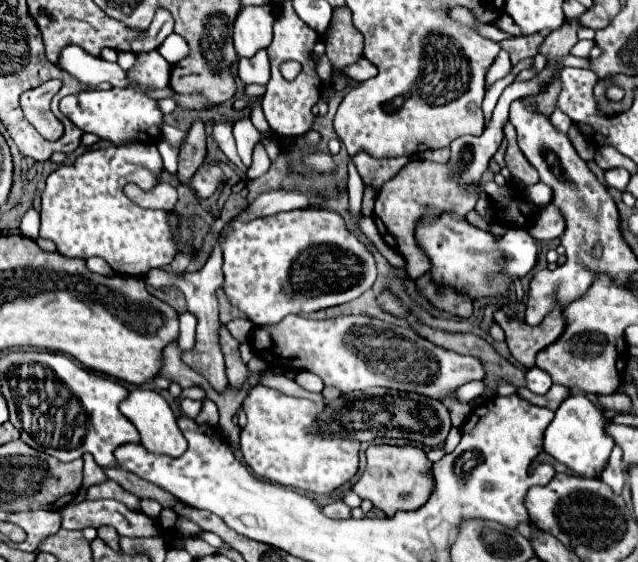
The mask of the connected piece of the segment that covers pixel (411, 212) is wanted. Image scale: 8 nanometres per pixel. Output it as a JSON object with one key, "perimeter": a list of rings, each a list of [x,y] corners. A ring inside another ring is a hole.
{"perimeter":[[[547,66],[533,80],[509,84],[501,94],[501,98],[499,98],[499,102],[493,110],[493,118],[491,118],[489,126],[485,128],[485,132],[477,138],[475,136],[459,136],[457,140],[451,142],[449,162],[437,164],[437,162],[429,162],[429,160],[411,160],[409,164],[405,164],[397,172],[397,176],[393,176],[389,182],[383,184],[381,192],[375,200],[373,220],[375,220],[383,240],[387,242],[387,246],[393,248],[405,260],[405,270],[407,270],[411,280],[417,280],[419,276],[423,276],[427,272],[427,268],[431,266],[427,256],[423,256],[423,250],[415,244],[415,238],[413,238],[415,220],[419,220],[419,216],[427,208],[433,210],[433,212],[449,210],[449,212],[457,212],[459,216],[465,216],[469,210],[475,208],[475,204],[477,204],[477,184],[481,180],[481,174],[487,170],[487,164],[489,164],[491,156],[497,152],[497,148],[503,140],[503,124],[507,122],[511,102],[525,96],[525,94],[541,92],[545,88],[545,84],[551,80],[553,68],[555,66]]]}

